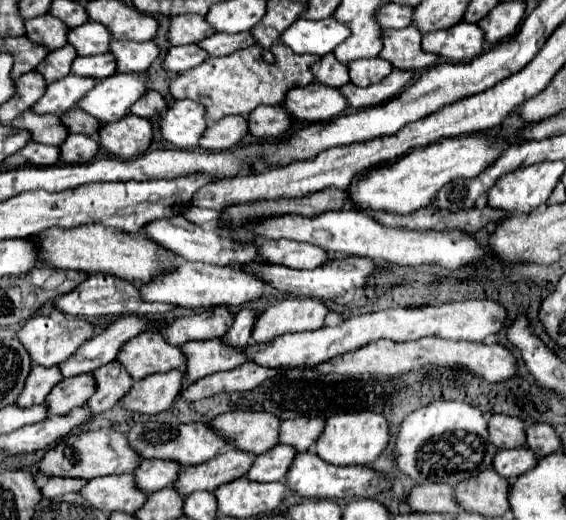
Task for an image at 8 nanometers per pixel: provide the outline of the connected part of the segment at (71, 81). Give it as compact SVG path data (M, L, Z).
M68 74L66 78L48 84L46 94L32 106L36 114L64 114L64 112L38 112L38 110L70 110L78 104L88 90L96 86L96 78L84 78L78 74Z

